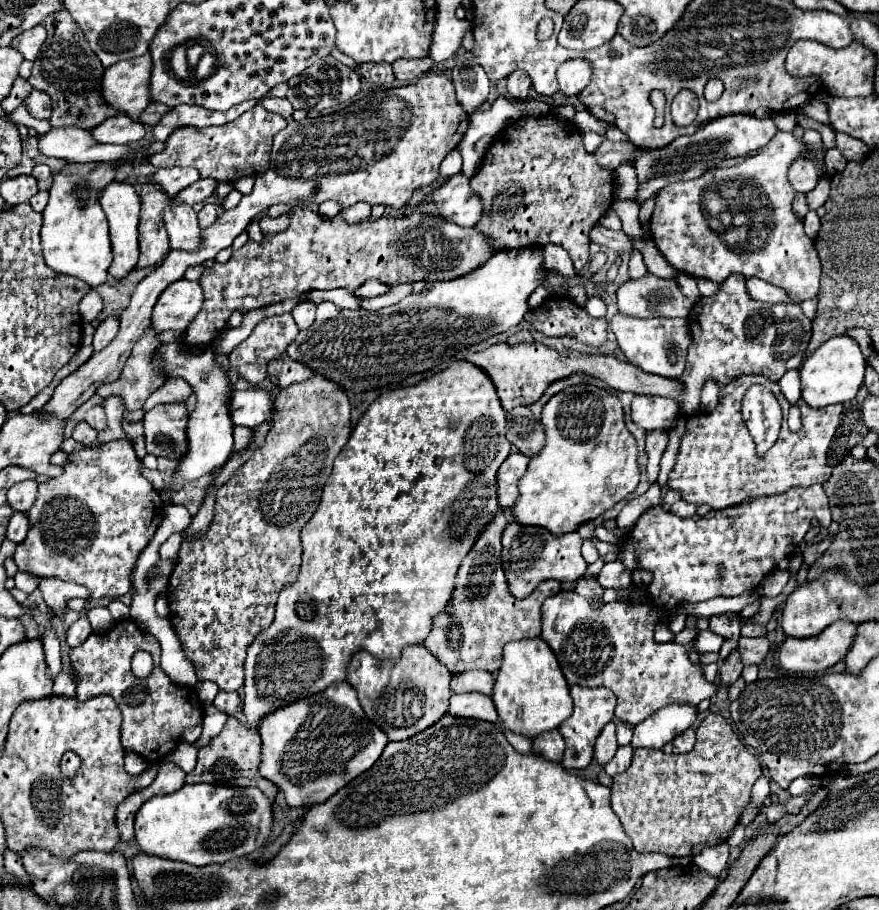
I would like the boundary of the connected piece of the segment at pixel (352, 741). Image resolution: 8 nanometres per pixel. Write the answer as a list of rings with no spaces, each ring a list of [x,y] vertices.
[[[347,682],[331,684],[317,696],[265,716],[259,734],[263,740],[259,772],[285,794],[291,808],[309,808],[331,798],[339,788],[369,770],[389,742],[387,734],[365,716],[357,692]]]

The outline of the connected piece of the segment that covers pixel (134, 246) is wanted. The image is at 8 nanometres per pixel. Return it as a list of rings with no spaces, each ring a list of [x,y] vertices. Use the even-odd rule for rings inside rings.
[[[113,180],[107,184],[107,188],[101,192],[101,206],[103,212],[107,214],[109,220],[109,236],[111,248],[113,248],[113,260],[108,273],[116,280],[125,278],[131,268],[135,268],[135,260],[139,258],[139,244],[137,244],[137,224],[139,224],[139,210],[141,210],[141,200],[135,192],[135,188],[127,182],[117,182]]]

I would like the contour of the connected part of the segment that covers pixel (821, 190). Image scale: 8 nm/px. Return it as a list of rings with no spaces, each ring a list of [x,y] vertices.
[[[822,179],[818,182],[815,189],[807,193],[807,202],[809,210],[816,211],[823,206],[829,197],[830,182],[828,179]]]

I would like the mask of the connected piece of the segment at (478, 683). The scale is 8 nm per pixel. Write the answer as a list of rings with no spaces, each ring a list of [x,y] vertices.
[[[469,670],[455,674],[451,680],[451,692],[453,694],[463,694],[463,692],[481,692],[481,694],[491,694],[493,692],[495,678],[493,674],[485,670]]]

